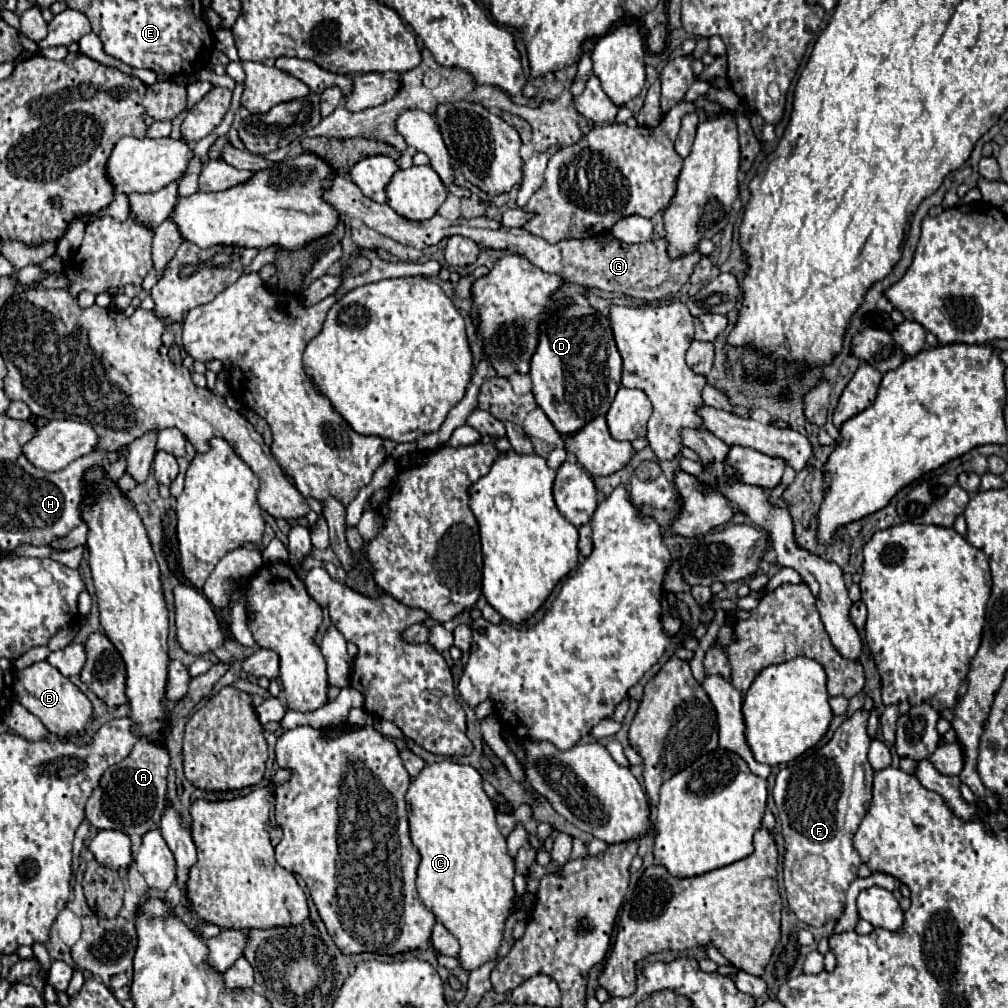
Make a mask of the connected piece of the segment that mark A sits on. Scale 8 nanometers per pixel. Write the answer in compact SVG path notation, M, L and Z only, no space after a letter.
M140 737L132 753L110 767L100 785L92 791L86 803L86 817L94 829L116 829L126 835L144 835L148 829L156 827L160 813L166 803L166 773L168 773L168 751L166 745L152 743Z

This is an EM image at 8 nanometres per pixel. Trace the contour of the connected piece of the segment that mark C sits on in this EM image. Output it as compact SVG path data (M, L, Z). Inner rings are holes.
M442 761L426 765L410 783L406 793L410 805L410 837L420 853L418 865L418 893L420 901L436 915L436 919L458 939L458 961L464 971L474 971L480 965L496 959L504 939L504 923L514 907L514 857L508 855L506 839L496 827L496 811L490 797L482 789L480 773L470 765Z

